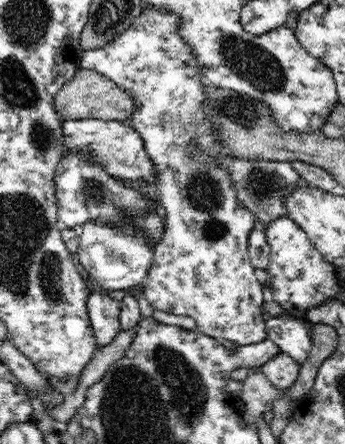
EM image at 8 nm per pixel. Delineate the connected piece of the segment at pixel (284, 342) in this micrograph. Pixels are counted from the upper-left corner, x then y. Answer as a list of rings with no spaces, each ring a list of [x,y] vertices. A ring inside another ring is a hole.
[[[282,314],[266,319],[267,339],[273,341],[300,365],[307,360],[312,346],[311,327],[303,319]]]

